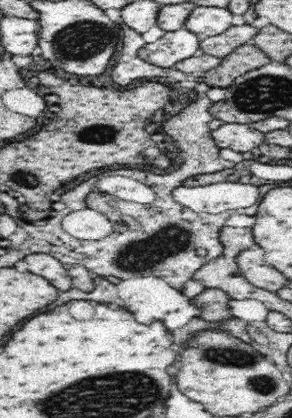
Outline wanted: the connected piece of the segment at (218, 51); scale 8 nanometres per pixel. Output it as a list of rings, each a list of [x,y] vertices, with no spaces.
[[[250,24],[231,25],[225,32],[200,39],[200,53],[225,58],[238,46],[250,43],[258,29]]]

